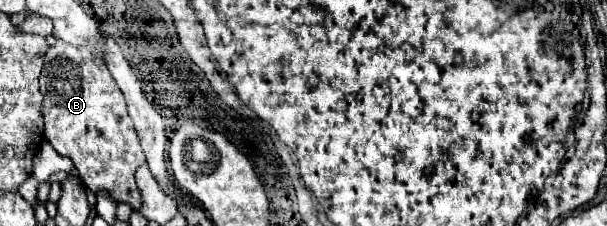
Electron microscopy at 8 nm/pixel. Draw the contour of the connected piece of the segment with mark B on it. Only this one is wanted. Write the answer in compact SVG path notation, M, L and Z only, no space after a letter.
M56 42L46 52L46 62L40 74L40 92L44 94L44 100L42 100L44 138L54 146L58 154L68 156L74 162L84 186L94 194L108 192L114 202L128 204L132 210L140 210L142 196L134 182L134 172L140 166L142 146L136 136L134 124L126 112L122 90L110 76L102 58L96 56L90 46L70 46L66 42Z

